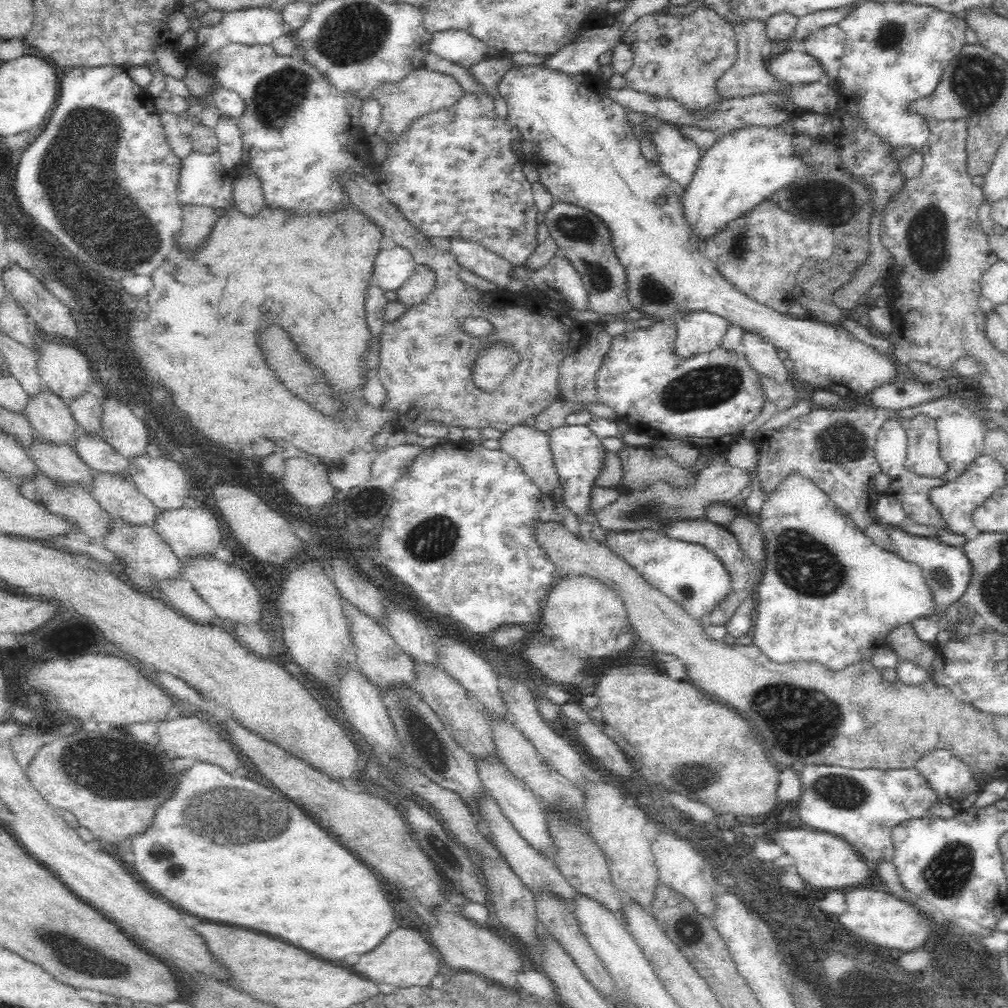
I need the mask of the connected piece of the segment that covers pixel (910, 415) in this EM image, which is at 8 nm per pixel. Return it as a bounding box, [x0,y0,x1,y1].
[876,400,990,534]

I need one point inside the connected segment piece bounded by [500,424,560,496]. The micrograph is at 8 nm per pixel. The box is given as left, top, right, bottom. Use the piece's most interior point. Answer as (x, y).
(531, 448)

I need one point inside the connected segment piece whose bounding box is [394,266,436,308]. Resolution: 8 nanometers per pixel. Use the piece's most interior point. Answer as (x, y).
(416, 289)

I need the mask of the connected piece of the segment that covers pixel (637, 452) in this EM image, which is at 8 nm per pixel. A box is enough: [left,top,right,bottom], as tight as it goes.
[618,446,692,492]

